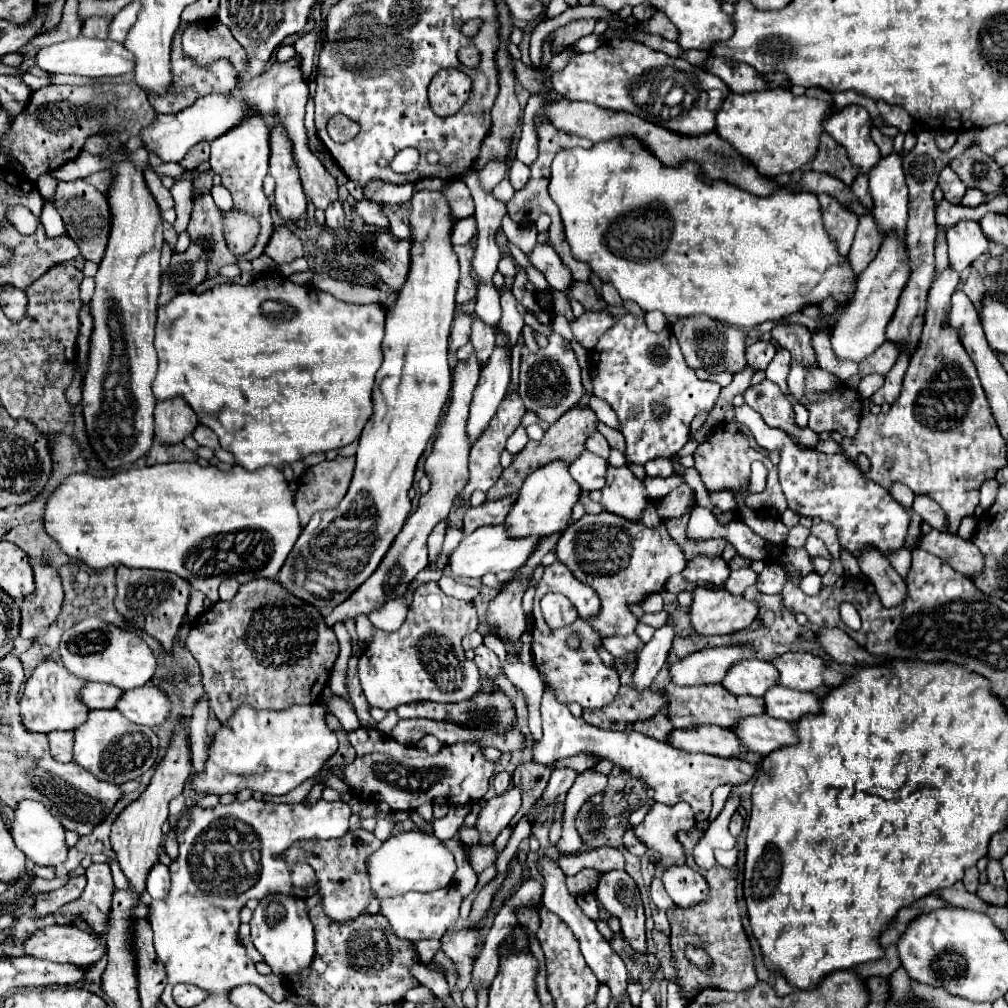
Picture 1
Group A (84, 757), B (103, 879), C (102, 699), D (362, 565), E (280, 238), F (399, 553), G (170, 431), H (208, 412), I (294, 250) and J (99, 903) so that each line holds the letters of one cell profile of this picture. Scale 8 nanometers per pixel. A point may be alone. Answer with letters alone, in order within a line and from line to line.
A
B J
C
D
E I
F
G
H

